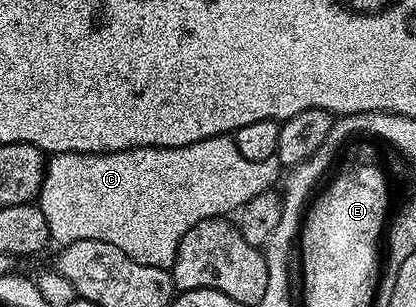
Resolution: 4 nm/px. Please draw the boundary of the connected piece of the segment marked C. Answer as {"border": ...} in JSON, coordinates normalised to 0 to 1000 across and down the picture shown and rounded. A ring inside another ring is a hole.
{"border":[[[538,436],[423,482],[303,482],[288,495],[147,495],[111,524],[103,603],[89,642],[99,697],[118,723],[118,762],[135,798],[175,788],[262,788],[291,827],[349,866],[409,879],[425,840],[435,775],[486,717],[514,717],[572,694],[599,645],[654,622],[671,586],[668,518],[599,528],[570,489],[563,453]]]}

